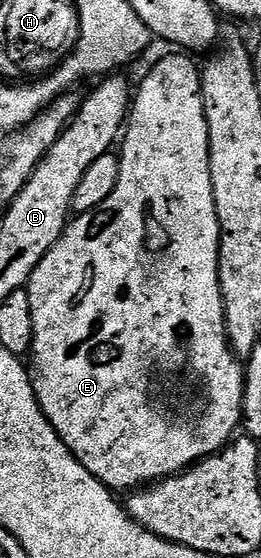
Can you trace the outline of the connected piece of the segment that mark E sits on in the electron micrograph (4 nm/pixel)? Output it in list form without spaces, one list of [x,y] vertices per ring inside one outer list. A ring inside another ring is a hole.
[[[179,55],[183,56],[167,56],[164,60],[157,61],[152,66],[151,73],[140,84],[137,84],[129,119],[121,136],[123,152],[121,151],[119,156],[119,181],[113,194],[109,194],[109,198],[100,208],[95,208],[91,212],[78,213],[68,223],[61,238],[52,246],[49,254],[41,258],[37,270],[33,270],[31,280],[25,289],[29,294],[29,306],[33,306],[33,346],[31,347],[33,357],[35,356],[33,379],[41,410],[49,423],[55,427],[57,434],[65,442],[65,446],[79,459],[81,466],[85,466],[85,470],[89,470],[93,478],[97,478],[106,488],[112,490],[118,489],[117,487],[137,490],[142,486],[150,486],[169,476],[176,476],[179,472],[187,471],[198,461],[199,453],[204,457],[222,452],[227,447],[228,441],[240,431],[243,423],[245,368],[240,357],[235,355],[227,337],[227,319],[223,309],[223,291],[219,281],[219,215],[213,194],[211,159],[209,158],[209,126],[203,105],[201,68],[198,63],[195,65],[191,61],[194,59],[190,55]],[[147,376],[149,376],[149,386],[153,386],[153,408],[151,408],[151,400],[147,400]],[[155,408],[181,408],[181,410],[167,410],[167,418],[165,418],[167,424],[163,424],[163,416],[159,416]],[[133,420],[139,420],[137,431],[131,431]],[[223,420],[225,422],[221,430],[222,438],[205,436],[212,432],[215,422]]]

